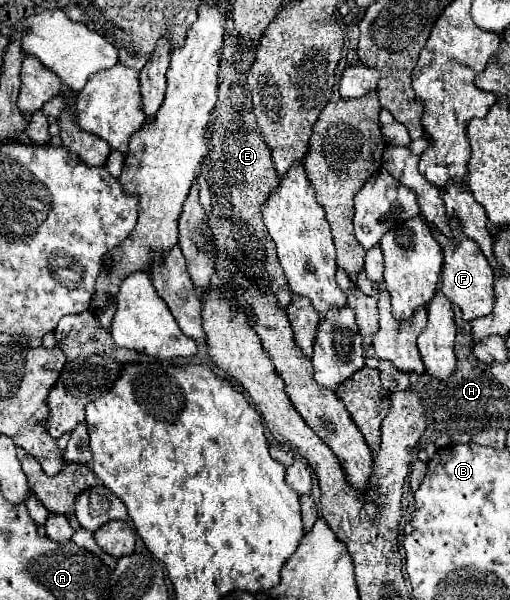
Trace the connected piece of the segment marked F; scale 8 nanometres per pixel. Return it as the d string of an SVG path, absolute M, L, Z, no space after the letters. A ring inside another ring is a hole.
M433 228L435 240L443 250L443 268L441 268L441 286L439 290L449 298L451 304L463 310L463 320L469 322L479 316L487 316L493 310L493 268L465 234L457 234L455 238L447 238ZM475 250L475 252L473 252ZM449 262L449 264L447 264Z

